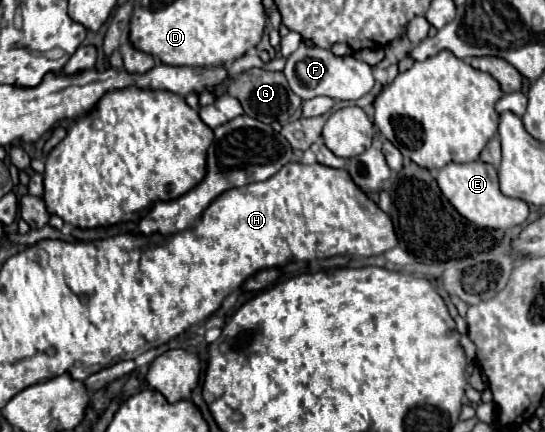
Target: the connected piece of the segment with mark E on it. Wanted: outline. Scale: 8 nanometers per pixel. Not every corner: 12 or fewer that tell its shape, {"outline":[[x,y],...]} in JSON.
{"outline":[[484,161],[448,163],[438,187],[488,229],[522,225],[528,203],[502,195]]}

